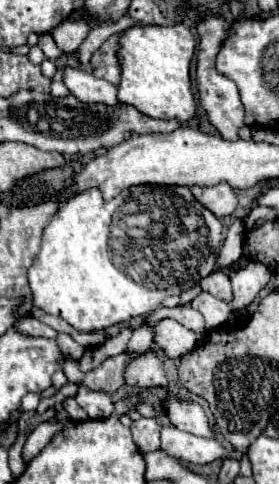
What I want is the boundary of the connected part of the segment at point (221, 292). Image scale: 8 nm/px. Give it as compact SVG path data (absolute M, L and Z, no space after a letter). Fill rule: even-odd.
M222 270L212 272L208 278L202 278L196 286L192 286L190 290L182 292L182 302L180 304L188 304L192 298L196 298L200 292L210 292L212 296L220 298L220 300L228 300L232 298L232 286L230 286L230 278L228 274L224 274Z

